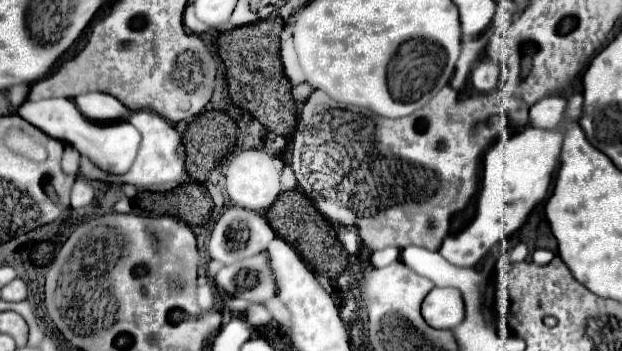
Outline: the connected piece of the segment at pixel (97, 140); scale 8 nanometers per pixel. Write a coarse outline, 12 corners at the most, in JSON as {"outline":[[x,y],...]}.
{"outline":[[71,99],[25,101],[17,113],[113,175],[129,171],[131,123],[89,123]]}

